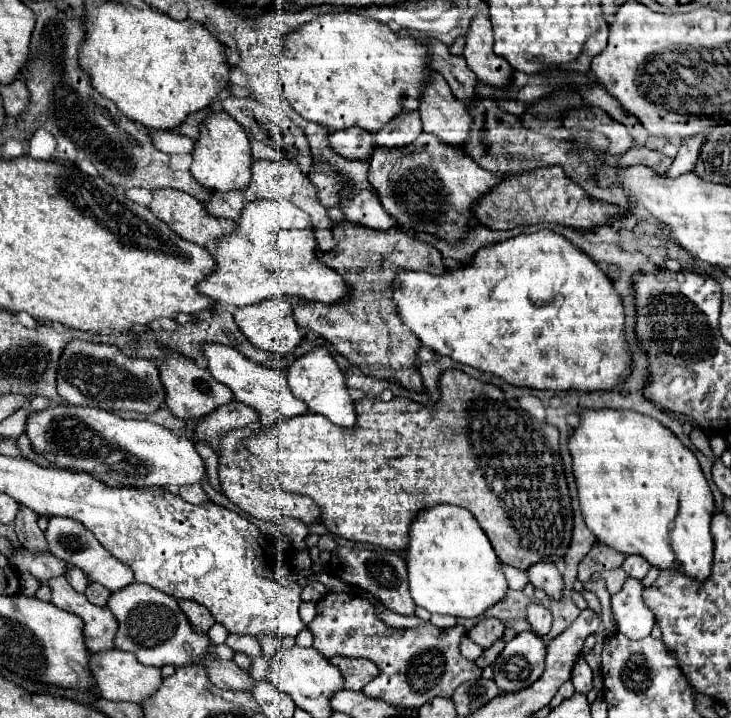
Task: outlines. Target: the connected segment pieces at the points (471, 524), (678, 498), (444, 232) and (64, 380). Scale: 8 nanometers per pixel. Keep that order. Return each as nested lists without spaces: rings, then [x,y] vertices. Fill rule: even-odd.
[[[436,504],[414,516],[406,546],[406,570],[414,604],[432,614],[474,618],[502,600],[508,590],[502,562],[488,536],[466,508],[452,504]]]
[[[588,408],[582,410],[580,426],[568,438],[568,450],[582,518],[598,542],[626,556],[640,554],[658,568],[682,568],[688,576],[698,580],[710,576],[714,552],[710,518],[714,514],[714,498],[696,456],[668,428],[634,410]]]
[[[424,132],[422,144],[404,148],[376,146],[368,160],[368,182],[380,194],[384,210],[408,230],[422,230],[436,234],[448,242],[456,242],[470,222],[470,204],[494,186],[498,174],[482,170],[468,154],[454,146],[438,142],[434,134]]]
[[[70,340],[60,354],[56,370],[58,396],[68,404],[94,406],[100,410],[134,410],[150,414],[164,406],[164,390],[154,360],[130,358],[118,346]]]

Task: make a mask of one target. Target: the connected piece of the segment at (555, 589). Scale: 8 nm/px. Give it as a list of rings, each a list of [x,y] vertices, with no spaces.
[[[536,562],[530,566],[530,570],[526,570],[526,574],[536,588],[542,588],[552,598],[560,598],[564,582],[562,582],[562,574],[556,570],[554,564]]]

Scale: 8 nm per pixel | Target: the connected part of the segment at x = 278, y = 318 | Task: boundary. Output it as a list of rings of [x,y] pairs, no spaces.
[[[270,298],[250,306],[242,306],[234,312],[234,322],[240,328],[240,332],[260,350],[286,354],[292,352],[302,340],[302,330],[292,318],[292,298]]]

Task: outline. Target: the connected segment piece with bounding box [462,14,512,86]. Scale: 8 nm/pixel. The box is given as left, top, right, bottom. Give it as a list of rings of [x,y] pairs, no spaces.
[[[482,14],[470,22],[462,56],[480,82],[490,86],[506,86],[512,78],[512,66],[504,58],[498,58],[492,50],[490,18]]]

